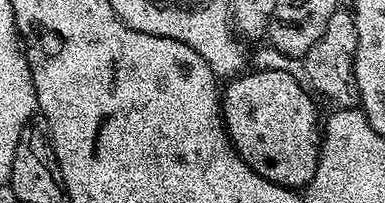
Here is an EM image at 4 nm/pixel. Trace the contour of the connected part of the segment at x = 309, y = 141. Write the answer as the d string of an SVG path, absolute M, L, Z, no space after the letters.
M253 69L230 78L226 83L229 84L226 87L224 84L223 94L220 96L221 118L225 120L225 133L233 142L238 160L248 170L259 173L259 177L277 183L280 187L308 187L319 165L323 123L319 115L317 119L317 107L313 104L314 96L306 90L302 80L291 76L290 73Z

